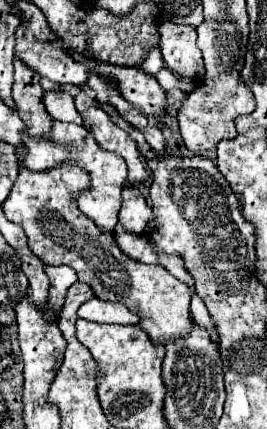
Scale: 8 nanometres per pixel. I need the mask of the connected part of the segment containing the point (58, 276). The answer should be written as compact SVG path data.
M46 266L46 274L50 278L50 292L48 292L48 304L50 310L60 312L66 300L68 288L78 280L76 272L70 266Z

